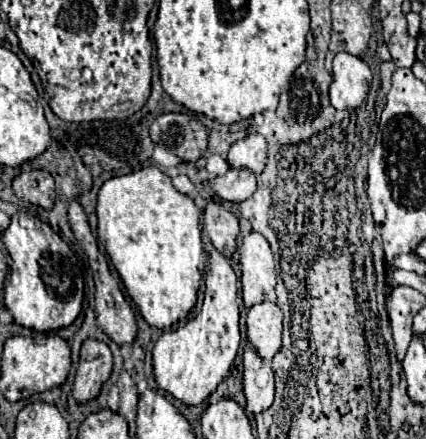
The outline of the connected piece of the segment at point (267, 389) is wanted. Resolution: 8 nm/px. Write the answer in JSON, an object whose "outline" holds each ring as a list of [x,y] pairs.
{"outline":[[[245,349],[243,357],[243,391],[247,397],[247,411],[257,415],[269,409],[273,403],[275,375],[271,367],[265,367],[263,359],[257,355],[255,349]]]}

